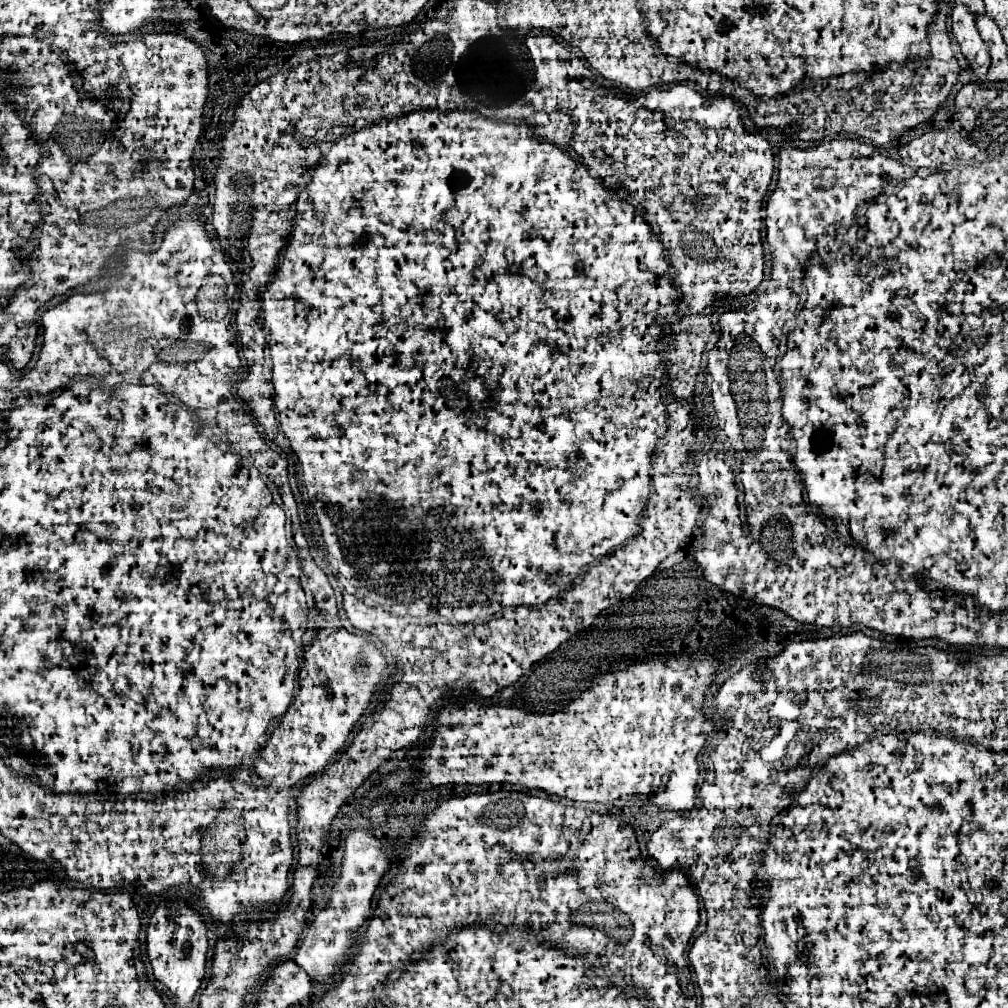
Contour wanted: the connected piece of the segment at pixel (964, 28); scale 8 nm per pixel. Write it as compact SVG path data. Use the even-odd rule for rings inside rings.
M954 6L952 12L952 34L956 42L960 44L960 50L964 58L968 60L972 72L980 78L980 82L986 82L986 72L990 66L990 54L986 50L986 44L982 42L974 16L964 10L964 6Z

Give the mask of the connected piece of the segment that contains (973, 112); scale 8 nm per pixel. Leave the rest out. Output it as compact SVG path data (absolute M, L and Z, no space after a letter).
M966 84L956 96L956 114L964 130L972 132L976 128L976 118L980 112L998 96L996 88L984 88L982 84Z

